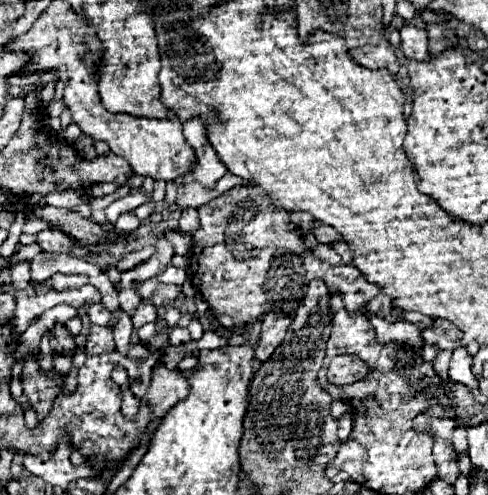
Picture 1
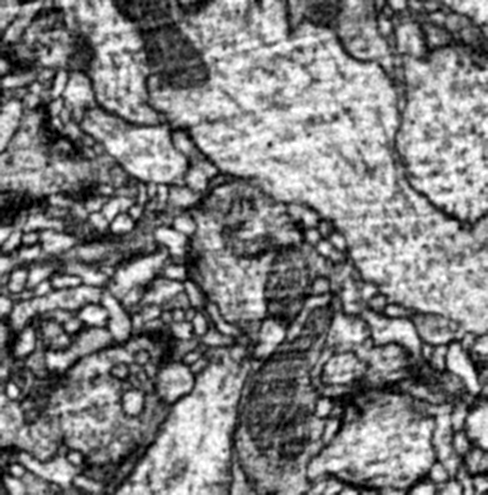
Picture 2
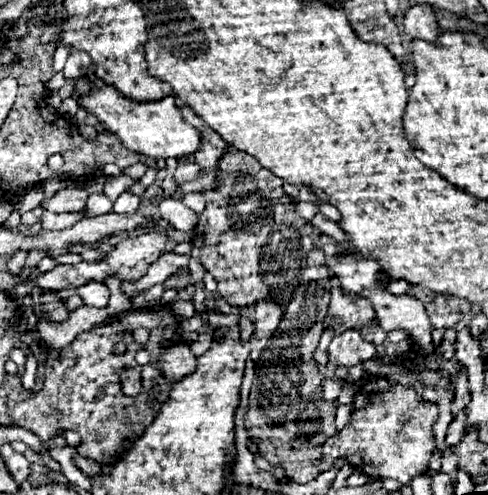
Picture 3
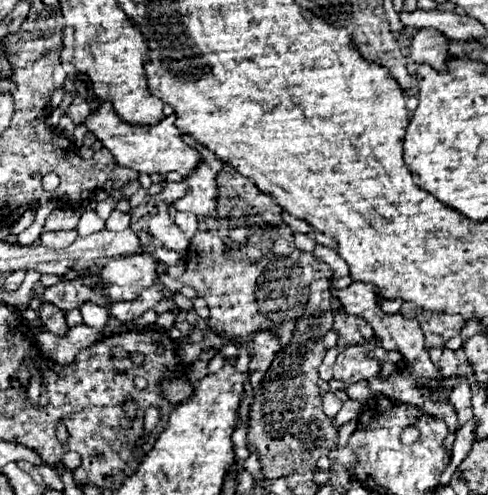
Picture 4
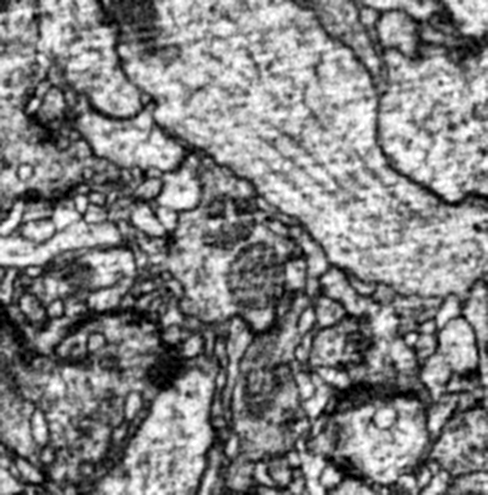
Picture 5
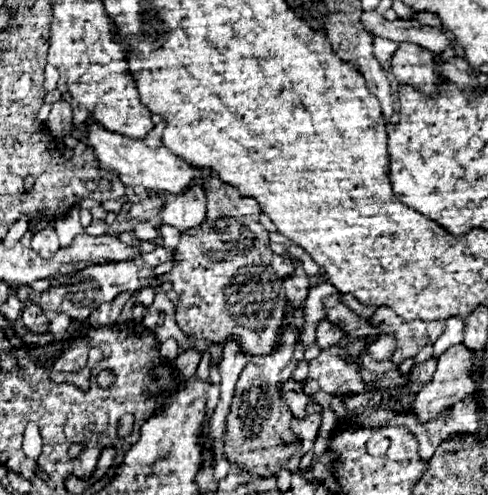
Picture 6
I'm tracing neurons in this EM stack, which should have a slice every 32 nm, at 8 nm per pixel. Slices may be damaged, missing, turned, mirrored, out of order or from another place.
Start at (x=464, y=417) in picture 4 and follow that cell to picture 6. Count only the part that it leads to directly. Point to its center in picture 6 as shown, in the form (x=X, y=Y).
(x=452, y=383)

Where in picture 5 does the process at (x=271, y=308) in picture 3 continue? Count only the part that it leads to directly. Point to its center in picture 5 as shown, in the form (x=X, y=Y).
(x=240, y=336)

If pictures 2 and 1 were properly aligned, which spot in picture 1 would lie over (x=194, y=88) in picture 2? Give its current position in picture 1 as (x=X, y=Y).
(x=205, y=82)

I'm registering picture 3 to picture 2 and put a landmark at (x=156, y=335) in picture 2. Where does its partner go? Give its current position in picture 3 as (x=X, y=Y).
(x=157, y=315)

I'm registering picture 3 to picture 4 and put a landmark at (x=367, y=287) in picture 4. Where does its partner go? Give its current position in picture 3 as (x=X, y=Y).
(x=368, y=263)

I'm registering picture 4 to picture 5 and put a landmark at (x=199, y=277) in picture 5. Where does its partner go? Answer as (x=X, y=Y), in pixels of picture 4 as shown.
(x=222, y=294)

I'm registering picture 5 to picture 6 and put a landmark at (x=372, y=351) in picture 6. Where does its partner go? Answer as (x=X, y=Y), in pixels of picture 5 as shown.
(x=373, y=326)

